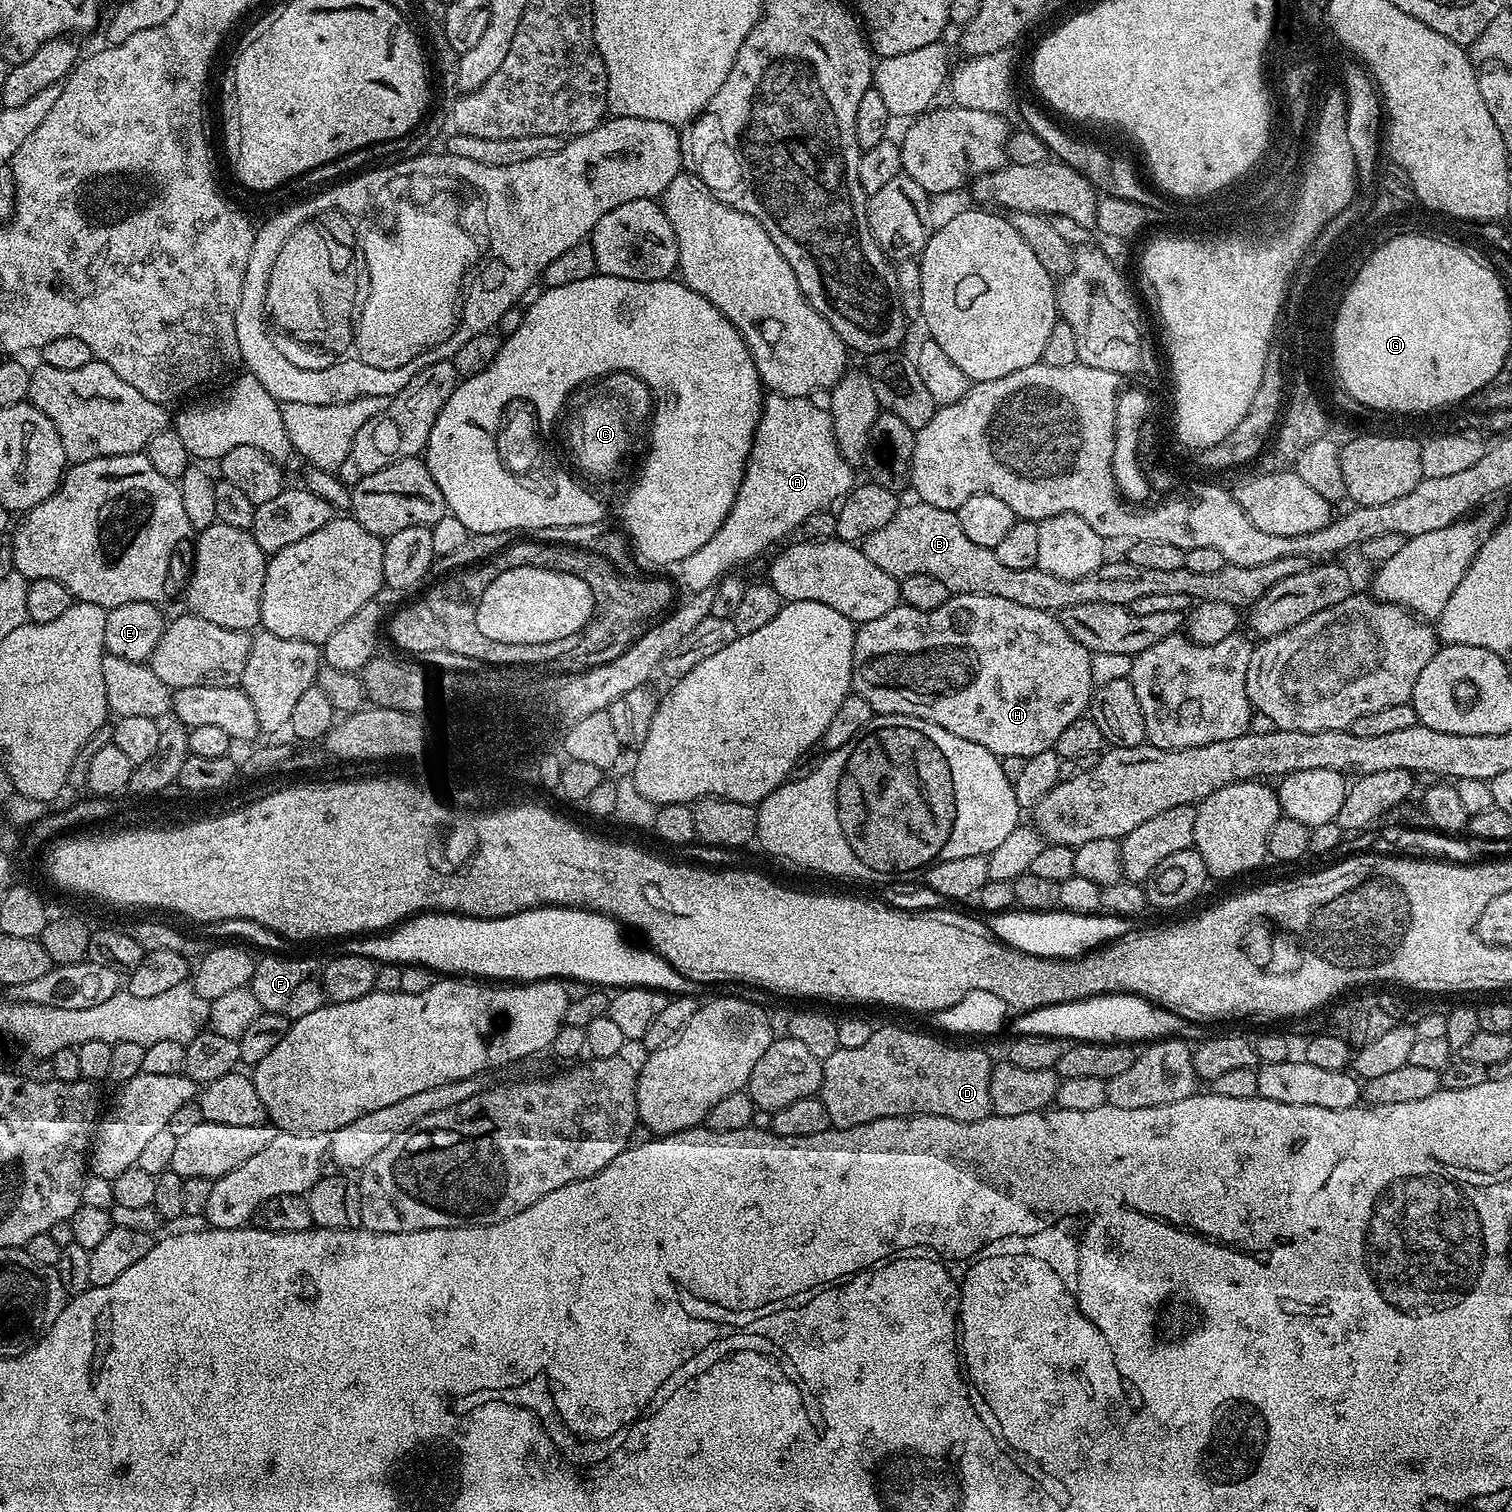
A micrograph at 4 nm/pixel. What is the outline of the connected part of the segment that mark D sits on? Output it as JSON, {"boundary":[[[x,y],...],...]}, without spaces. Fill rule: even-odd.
{"boundary":[[[877,1027],[866,1046],[857,1046],[855,1050],[839,1047],[822,1063],[824,1069],[818,1098],[826,1106],[826,1114],[830,1114],[834,1128],[853,1128],[891,1116],[941,1116],[958,1122],[978,1122],[993,1115],[990,1074],[994,1060],[980,1048],[959,1048],[924,1032]]]}

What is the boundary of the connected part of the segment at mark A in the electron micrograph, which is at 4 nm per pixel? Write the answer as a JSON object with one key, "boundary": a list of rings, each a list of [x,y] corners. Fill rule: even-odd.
{"boundary":[[[777,392],[765,395],[760,421],[752,439],[752,449],[748,455],[748,465],[742,478],[742,486],[734,498],[734,506],[730,506],[730,514],[714,530],[714,538],[698,546],[694,554],[686,554],[678,563],[671,565],[671,579],[685,588],[685,593],[701,592],[707,588],[715,588],[720,579],[729,575],[739,564],[760,556],[767,550],[764,540],[780,540],[783,536],[795,533],[806,518],[815,512],[831,509],[833,505],[844,499],[857,483],[853,465],[838,450],[838,442],[834,438],[832,416],[826,410],[818,410],[803,396],[783,396]]]}

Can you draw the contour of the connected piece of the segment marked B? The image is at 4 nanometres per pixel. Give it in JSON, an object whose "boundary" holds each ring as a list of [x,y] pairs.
{"boundary":[[[905,503],[896,511],[894,518],[886,522],[886,526],[874,530],[874,534],[863,540],[866,558],[870,558],[874,566],[897,578],[930,574],[930,578],[938,578],[938,582],[943,582],[952,594],[1006,598],[1010,602],[1018,602],[1018,606],[1030,606],[1030,610],[1053,614],[1092,602],[1131,606],[1138,602],[1138,598],[1153,594],[1186,594],[1186,598],[1193,602],[1226,602],[1237,610],[1248,610],[1268,593],[1270,586],[1278,586],[1282,578],[1302,574],[1310,566],[1305,556],[1287,556],[1278,558],[1278,562],[1266,562],[1266,566],[1238,566],[1226,562],[1217,572],[1194,574],[1194,570],[1185,567],[1153,570],[1134,566],[1127,558],[1120,558],[1113,564],[1112,561],[1104,563],[1094,574],[1086,574],[1086,578],[1067,580],[1046,574],[1037,567],[1010,570],[1010,566],[1002,566],[1002,562],[998,562],[993,549],[978,546],[978,542],[970,542],[970,538],[966,538],[955,512],[938,510],[938,506],[929,504],[911,503]]]}

